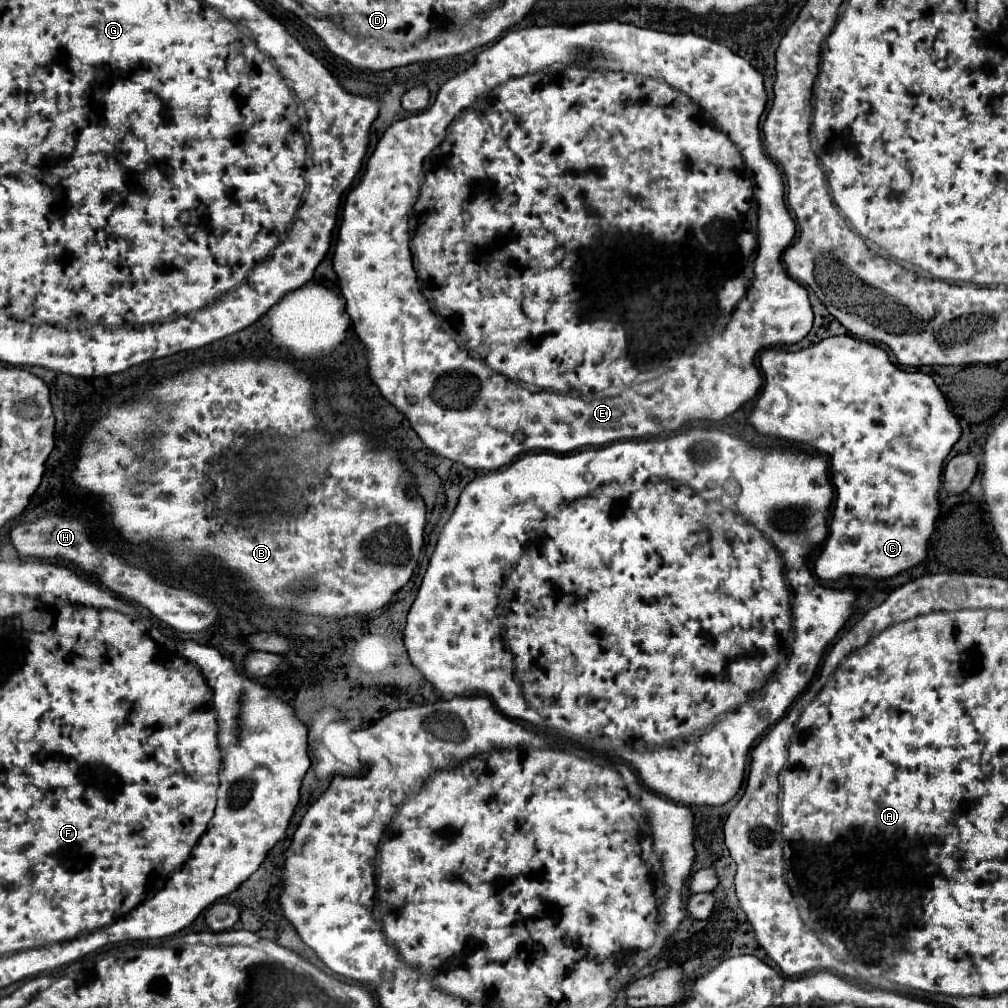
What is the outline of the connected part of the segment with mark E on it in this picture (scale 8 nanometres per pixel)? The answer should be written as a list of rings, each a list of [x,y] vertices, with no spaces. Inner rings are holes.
[[[610,20],[610,22],[592,22],[592,24],[578,24],[578,26],[542,26],[542,28],[538,28],[538,26],[534,26],[534,28],[520,28],[520,30],[510,30],[510,32],[508,32],[508,34],[504,34],[504,36],[502,36],[502,38],[500,38],[500,40],[498,40],[498,42],[496,42],[496,44],[492,44],[492,46],[488,46],[488,48],[484,48],[484,50],[482,50],[482,52],[480,52],[480,54],[478,54],[478,56],[476,56],[476,62],[474,62],[474,64],[472,64],[472,66],[470,66],[470,68],[468,68],[468,70],[464,70],[464,72],[462,72],[462,74],[458,74],[458,76],[454,76],[454,78],[450,78],[450,80],[448,80],[448,82],[446,82],[446,84],[442,84],[442,88],[440,88],[440,90],[438,90],[438,96],[436,96],[436,100],[434,100],[434,104],[432,104],[432,106],[428,106],[428,108],[426,108],[426,110],[424,110],[424,112],[418,112],[418,114],[412,114],[412,115],[410,115],[410,116],[408,116],[408,117],[406,117],[406,118],[402,118],[402,120],[398,120],[398,122],[394,122],[394,124],[392,124],[392,125],[391,125],[391,126],[390,126],[390,127],[389,127],[389,128],[388,128],[388,129],[387,129],[387,130],[386,130],[386,131],[385,131],[385,132],[384,132],[384,134],[382,134],[382,138],[380,138],[380,140],[378,140],[378,144],[376,144],[376,148],[374,148],[374,152],[372,152],[372,156],[370,156],[370,158],[368,158],[368,162],[366,162],[366,168],[364,168],[364,174],[362,174],[362,178],[360,178],[360,182],[358,182],[358,186],[356,186],[356,188],[352,188],[352,190],[350,190],[350,192],[348,192],[348,194],[346,194],[346,202],[344,202],[344,210],[342,210],[342,222],[340,222],[340,230],[338,230],[338,240],[336,240],[336,248],[334,248],[334,258],[332,258],[332,264],[334,264],[334,272],[336,272],[336,274],[338,274],[338,286],[340,286],[340,292],[342,292],[342,296],[344,296],[344,298],[346,298],[346,312],[348,312],[348,314],[350,314],[350,318],[352,318],[352,324],[354,324],[354,330],[356,330],[356,334],[358,334],[358,338],[360,338],[360,342],[362,342],[362,344],[364,344],[364,348],[366,348],[366,352],[368,352],[368,354],[366,354],[366,356],[368,356],[368,376],[370,376],[370,380],[372,380],[372,382],[374,382],[374,384],[376,384],[376,386],[378,386],[378,390],[380,390],[380,394],[382,394],[382,396],[384,396],[384,398],[386,398],[386,400],[388,400],[388,402],[390,402],[390,404],[392,404],[392,406],[396,406],[396,410],[398,410],[398,412],[402,412],[402,414],[404,414],[404,416],[406,416],[406,418],[408,418],[408,422],[410,422],[410,426],[412,426],[412,430],[414,430],[414,432],[416,432],[416,434],[418,434],[418,436],[420,436],[420,440],[422,440],[422,442],[424,442],[424,444],[426,444],[426,446],[428,446],[428,448],[430,448],[430,450],[432,450],[432,452],[436,452],[436,454],[440,454],[440,456],[444,456],[444,458],[448,458],[448,460],[452,460],[452,462],[460,462],[460,464],[464,464],[464,466],[466,466],[466,468],[474,468],[474,470],[498,470],[498,468],[502,468],[502,466],[506,466],[506,464],[510,464],[510,462],[512,462],[512,460],[514,460],[514,458],[516,458],[516,456],[518,456],[518,454],[526,454],[526,452],[532,452],[532,450],[550,450],[550,452],[560,452],[560,454],[568,454],[568,452],[574,452],[574,450],[580,450],[580,448],[584,448],[584,446],[604,446],[604,444],[610,444],[610,442],[616,442],[616,440],[630,440],[630,438],[632,438],[632,440],[646,440],[646,438],[656,438],[656,436],[660,436],[660,434],[664,434],[664,432],[676,432],[676,430],[680,430],[680,428],[682,428],[682,426],[684,426],[684,424],[688,424],[688,422],[694,422],[694,420],[712,420],[712,422],[718,422],[718,420],[722,420],[722,418],[726,418],[726,416],[730,416],[730,414],[732,414],[732,412],[736,412],[736,410],[738,410],[738,408],[740,408],[740,406],[742,406],[742,404],[744,404],[744,402],[748,402],[748,400],[752,400],[752,399],[754,399],[754,398],[755,398],[755,397],[756,397],[756,396],[757,396],[757,395],[758,395],[758,393],[759,393],[759,391],[760,391],[760,389],[761,389],[761,388],[762,388],[762,385],[763,385],[763,378],[762,378],[762,375],[761,375],[761,373],[760,373],[760,370],[759,370],[759,369],[758,369],[758,368],[756,368],[756,366],[754,366],[754,356],[756,356],[756,352],[758,352],[758,350],[762,350],[762,348],[766,348],[766,346],[780,346],[780,344],[794,344],[794,342],[800,342],[800,340],[802,340],[802,338],[804,338],[804,336],[806,336],[806,334],[808,334],[808,332],[810,332],[810,328],[812,328],[812,320],[814,320],[814,316],[812,316],[812,306],[810,306],[810,302],[808,302],[808,292],[806,292],[806,288],[804,288],[804,286],[802,286],[802,284],[798,284],[798,282],[796,282],[796,280],[794,280],[794,278],[790,278],[790,276],[788,276],[788,274],[786,274],[786,270],[784,270],[784,266],[782,266],[782,252],[784,252],[784,250],[786,250],[786,248],[788,248],[788,246],[790,246],[790,242],[792,242],[792,238],[794,238],[794,234],[796,234],[796,226],[794,226],[794,220],[792,220],[792,216],[790,216],[790,212],[788,212],[788,210],[786,210],[786,204],[784,204],[784,184],[782,184],[782,174],[780,174],[780,170],[778,170],[778,166],[776,166],[776,164],[774,164],[774,162],[772,162],[772,160],[770,160],[770,158],[768,158],[768,156],[766,156],[766,152],[764,152],[764,146],[762,146],[762,140],[760,140],[760,128],[758,128],[758,124],[760,124],[760,114],[762,114],[762,112],[764,112],[764,108],[766,108],[766,100],[768,100],[768,96],[766,96],[766,90],[764,90],[764,82],[762,82],[762,74],[760,74],[760,72],[758,72],[758,70],[754,70],[754,68],[752,68],[752,66],[750,66],[750,64],[748,64],[748,62],[746,62],[746,60],[744,60],[744,58],[740,58],[740,56],[736,56],[736,54],[734,54],[734,52],[730,52],[730,50],[728,50],[728,48],[726,48],[726,46],[722,46],[722,44],[718,44],[718,42],[710,42],[710,40],[706,40],[706,38],[702,38],[702,36],[696,36],[696,34],[666,34],[666,32],[656,32],[656,30],[650,30],[650,28],[638,28],[638,26],[632,26],[632,24],[622,24],[622,22],[616,22],[616,20]],[[554,62],[562,62],[562,64],[560,64],[560,65],[559,65],[559,64],[558,64],[558,66],[557,66],[557,67],[555,67],[555,68],[548,68],[548,66],[552,66],[552,64],[554,64]],[[482,132],[486,132],[486,136],[490,136],[490,140],[498,140],[498,144],[486,144],[486,140],[482,140]],[[754,198],[756,198],[756,204],[758,204],[758,226],[756,226],[756,230],[758,230],[758,242],[756,242],[756,232],[754,232],[754,220],[756,220],[756,210],[754,210]],[[411,238],[412,238],[412,244],[414,244],[414,256],[416,256],[416,271],[415,271],[415,269],[414,269],[414,266],[413,266],[413,263],[412,263],[412,262],[413,262],[413,261],[412,261],[412,259],[413,259],[413,254],[412,254],[412,252],[411,252],[411,250],[410,250],[410,247],[411,247]],[[708,242],[710,242],[710,244],[712,244],[712,250],[706,250],[706,246],[702,246],[702,256],[700,256],[700,246],[698,246],[698,244],[708,244]],[[688,244],[690,244],[690,246],[692,246],[692,248],[694,248],[694,244],[696,244],[696,248],[698,248],[698,250],[692,250],[692,252],[694,252],[694,254],[692,254],[692,256],[690,256],[690,254],[684,254],[684,252],[686,252],[686,246],[688,246]],[[754,252],[756,252],[756,260],[754,260],[754,280],[752,280],[752,282],[750,282],[750,288],[748,288],[748,294],[746,294],[746,296],[744,296],[744,300],[742,300],[742,302],[739,302],[739,303],[738,303],[738,304],[737,304],[737,305],[736,305],[736,308],[734,308],[734,310],[732,310],[732,312],[730,312],[730,314],[722,314],[722,310],[720,310],[720,308],[718,308],[718,306],[716,306],[716,292],[718,292],[718,290],[720,290],[720,284],[722,284],[722,280],[724,280],[724,278],[730,278],[730,276],[738,276],[738,274],[742,274],[742,272],[744,272],[744,268],[746,268],[746,264],[748,264],[748,262],[750,262],[750,260],[748,260],[748,258],[750,258],[750,256],[752,256],[752,254],[754,254]],[[582,292],[586,292],[586,298],[584,298],[584,300],[586,300],[586,308],[590,308],[590,309],[589,309],[589,310],[588,310],[588,311],[587,311],[587,310],[586,310],[586,308],[578,308],[578,300],[582,300]],[[650,296],[664,296],[664,316],[650,316]],[[436,312],[438,312],[438,314],[440,314],[440,316],[442,316],[442,318],[444,318],[444,320],[446,320],[446,322],[448,322],[448,324],[450,324],[450,326],[452,326],[452,330],[454,330],[454,332],[456,332],[456,342],[458,342],[458,344],[462,344],[462,346],[464,346],[464,348],[466,348],[466,350],[468,350],[468,352],[474,352],[474,354],[478,354],[478,356],[480,356],[480,358],[484,358],[484,362],[486,362],[486,364],[488,364],[488,366],[490,366],[490,368],[492,368],[492,370],[494,370],[494,372],[490,372],[490,368],[486,368],[486,364],[482,364],[482,360],[470,360],[470,356],[466,356],[466,352],[462,352],[462,348],[458,348],[458,344],[457,344],[457,343],[456,343],[456,342],[455,342],[455,339],[454,339],[454,335],[451,335],[451,334],[450,334],[450,333],[448,333],[448,332],[445,332],[445,331],[444,331],[444,330],[442,330],[442,328],[441,328],[441,320],[440,320],[440,319],[439,319],[439,318],[440,318],[440,317],[439,317],[439,315],[436,315]],[[646,320],[650,320],[650,332],[646,332],[646,336],[651,336],[651,339],[655,339],[655,336],[658,336],[658,338],[660,338],[660,340],[662,340],[662,342],[660,342],[660,343],[659,343],[659,342],[657,342],[657,341],[656,341],[656,342],[655,342],[655,340],[653,340],[653,341],[654,341],[654,342],[653,342],[653,343],[651,343],[651,344],[647,344],[647,343],[642,343],[642,328],[646,328]],[[506,378],[510,378],[510,380],[518,380],[518,382],[524,382],[524,384],[530,384],[530,386],[536,386],[536,388],[540,388],[540,392],[530,392],[530,390],[528,390],[528,388],[526,388],[526,386],[522,386],[522,384],[518,384],[518,382],[510,382],[510,380],[506,380]]]

